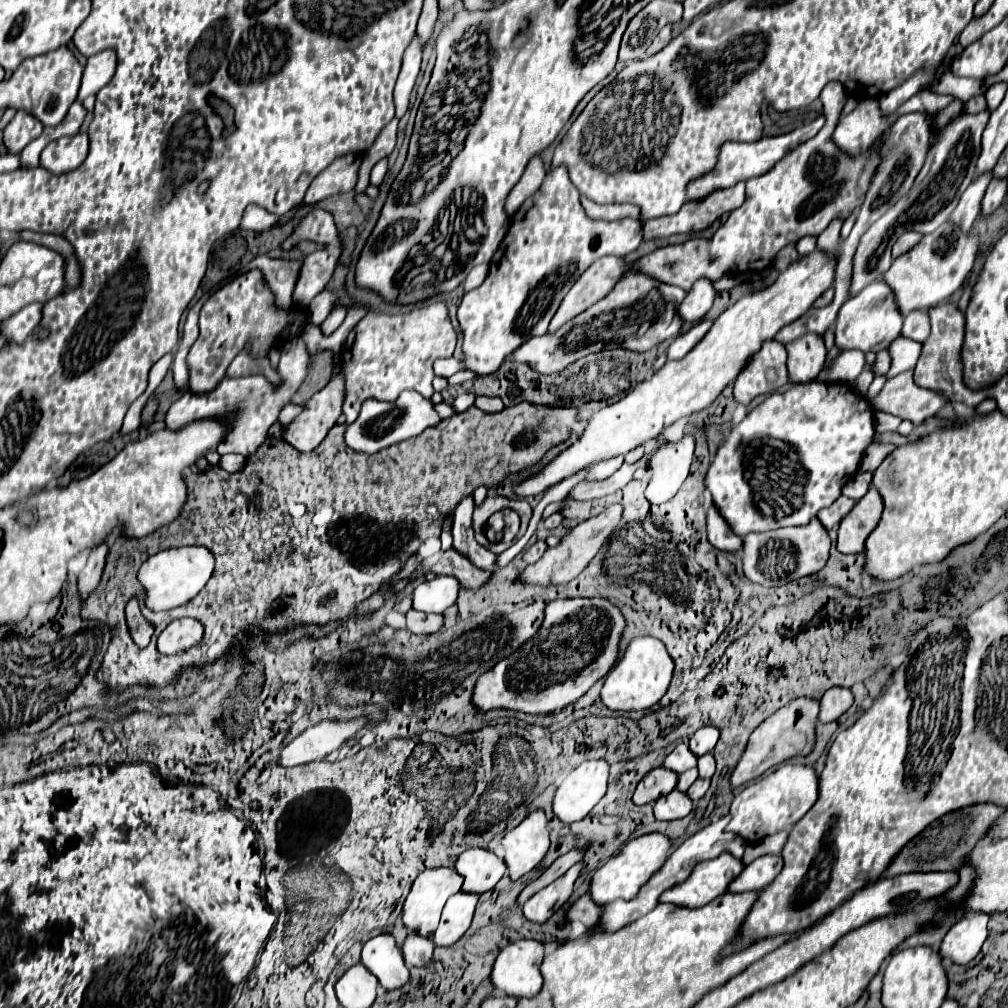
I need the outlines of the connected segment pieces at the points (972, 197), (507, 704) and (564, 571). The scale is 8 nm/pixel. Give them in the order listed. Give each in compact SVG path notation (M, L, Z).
M992 171L982 173L982 175L978 175L978 177L968 185L968 189L964 191L958 207L956 207L954 213L952 213L952 221L954 221L962 231L970 231L974 219L978 217L984 191L986 191L986 187L988 187L988 183L990 183L992 177L994 177Z
M604 597L556 599L548 603L544 609L544 621L534 639L522 643L518 651L508 655L508 659L496 663L492 671L480 675L480 681L476 681L474 685L472 705L482 713L492 709L508 709L520 713L550 713L574 703L612 669L618 657L618 643L624 633L624 627L626 627L624 615L616 605L612 605Z
M610 505L606 511L602 511L598 517L592 517L588 521L582 521L580 525L576 525L564 539L560 545L556 547L548 547L546 541L536 541L526 553L524 553L524 561L532 563L522 571L522 581L526 583L538 583L538 585L560 585L560 583L568 583L572 579L576 579L584 567L592 561L592 557L598 553L598 549L602 547L602 543L612 535L612 531L616 529L616 525L620 523L620 515L622 515L622 507L620 505Z

